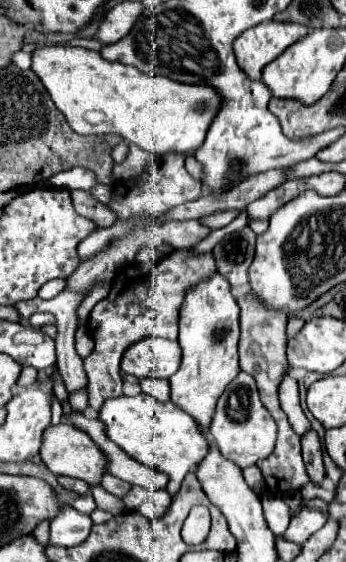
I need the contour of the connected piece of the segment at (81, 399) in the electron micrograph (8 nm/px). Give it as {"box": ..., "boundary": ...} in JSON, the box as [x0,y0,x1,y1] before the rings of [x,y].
{"box":[69,392,87,412],"boundary":[[[75,392],[73,396],[69,396],[69,404],[71,404],[71,410],[73,412],[83,412],[87,408],[87,392]]]}

